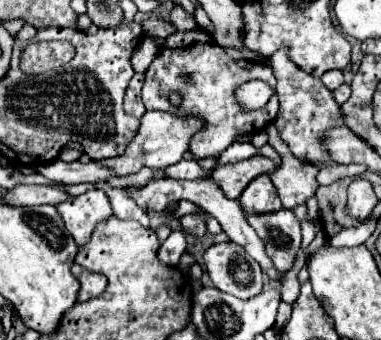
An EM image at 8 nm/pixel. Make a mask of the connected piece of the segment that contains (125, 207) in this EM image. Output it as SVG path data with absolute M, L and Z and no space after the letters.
M98 180L96 188L102 188L108 194L116 218L120 218L120 220L136 220L142 226L150 226L148 214L142 208L138 208L138 204L134 204L134 200L130 200L122 188L112 188L112 186L106 184L106 180Z

